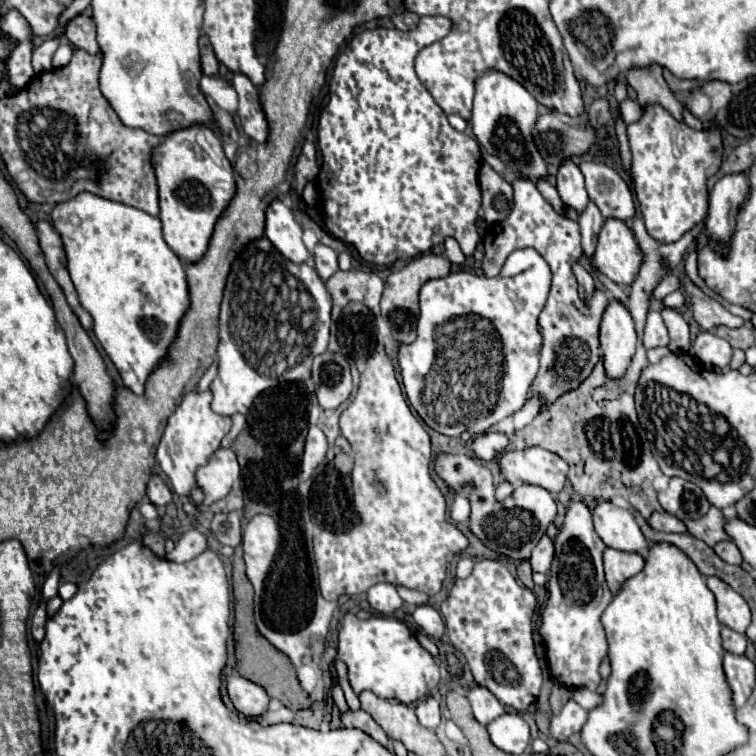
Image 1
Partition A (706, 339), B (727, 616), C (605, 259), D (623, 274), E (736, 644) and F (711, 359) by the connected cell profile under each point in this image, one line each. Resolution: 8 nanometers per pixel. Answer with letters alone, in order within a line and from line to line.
A F
B
C D
E

